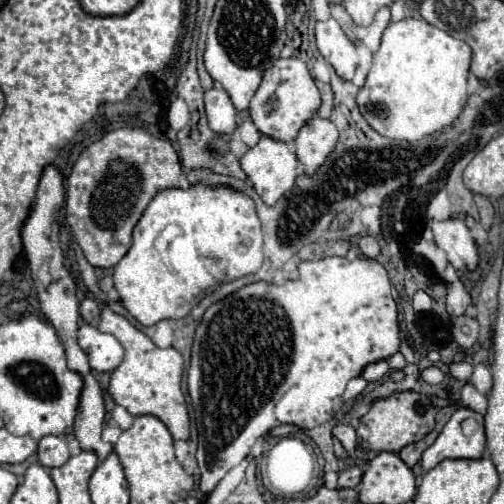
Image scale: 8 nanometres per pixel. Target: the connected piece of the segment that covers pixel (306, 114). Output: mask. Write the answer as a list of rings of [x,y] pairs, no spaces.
[[[291,57],[291,59],[277,59],[263,73],[263,81],[255,97],[251,99],[249,115],[255,127],[259,129],[259,133],[289,143],[299,135],[303,123],[307,123],[307,119],[311,119],[317,113],[319,105],[321,105],[321,97],[313,75],[309,73],[307,65],[301,59]]]

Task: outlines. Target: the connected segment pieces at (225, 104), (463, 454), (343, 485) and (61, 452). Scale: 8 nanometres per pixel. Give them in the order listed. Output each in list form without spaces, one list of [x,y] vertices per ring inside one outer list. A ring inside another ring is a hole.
[[[221,87],[205,91],[205,113],[215,133],[233,133],[237,127],[237,111],[229,95]]]
[[[459,407],[449,423],[443,427],[441,435],[435,439],[431,447],[425,449],[421,457],[423,471],[431,471],[443,459],[481,459],[485,455],[485,435],[483,433],[483,417],[471,409]],[[465,419],[475,419],[479,423],[479,431],[473,435],[463,435],[461,423]]]
[[[357,465],[347,467],[345,471],[339,473],[339,483],[337,489],[349,489],[349,487],[357,487],[361,481],[361,469]]]
[[[47,435],[39,441],[37,455],[39,455],[39,463],[51,469],[51,467],[61,467],[63,463],[67,463],[69,449],[67,449],[67,443],[61,437]]]

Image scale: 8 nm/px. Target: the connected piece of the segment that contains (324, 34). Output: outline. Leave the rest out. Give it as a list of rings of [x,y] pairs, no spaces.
[[[335,19],[319,21],[315,25],[317,49],[335,67],[337,75],[343,79],[353,79],[357,67],[357,49],[351,39],[343,33]]]

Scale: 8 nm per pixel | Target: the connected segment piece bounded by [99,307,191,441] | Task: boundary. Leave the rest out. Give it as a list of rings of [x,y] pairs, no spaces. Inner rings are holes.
[[[109,307],[101,313],[99,331],[111,333],[125,349],[123,363],[111,373],[109,383],[109,395],[113,401],[121,407],[125,407],[131,415],[153,415],[165,423],[169,433],[175,441],[183,439],[189,441],[191,425],[189,425],[189,413],[185,405],[185,397],[181,391],[181,375],[183,375],[183,357],[177,349],[167,347],[159,349],[145,333],[135,329],[125,317],[113,313]]]

